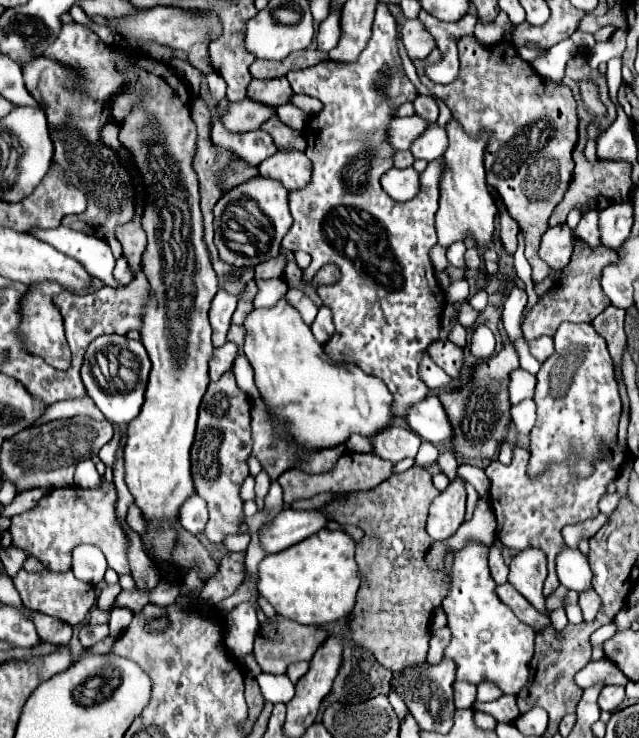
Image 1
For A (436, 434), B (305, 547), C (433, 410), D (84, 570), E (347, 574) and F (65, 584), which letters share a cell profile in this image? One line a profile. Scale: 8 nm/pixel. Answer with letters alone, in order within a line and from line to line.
A C
B E
D
F

